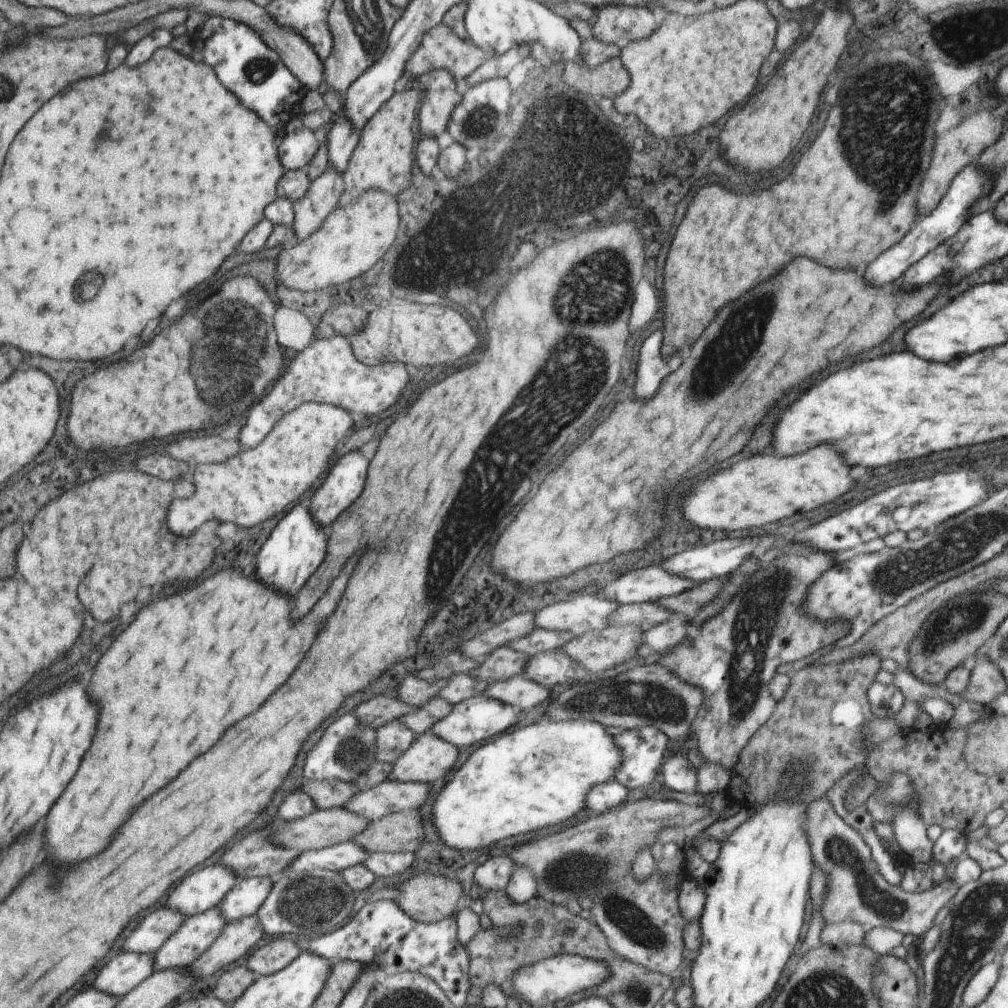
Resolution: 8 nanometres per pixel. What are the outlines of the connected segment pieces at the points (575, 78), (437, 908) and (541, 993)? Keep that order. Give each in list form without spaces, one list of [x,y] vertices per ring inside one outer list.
[[[620,57],[610,59],[590,68],[584,62],[565,62],[564,82],[576,88],[580,94],[596,101],[604,97],[613,99],[624,92],[630,84],[629,72],[625,69]]]
[[[430,872],[413,877],[394,888],[400,892],[394,901],[410,918],[423,923],[437,923],[456,917],[465,902],[464,891],[458,880]]]
[[[556,955],[538,963],[525,965],[520,968],[518,974],[514,975],[513,982],[515,989],[524,1000],[535,1007],[548,1003],[554,1004],[554,1002],[562,1000],[566,996],[576,994],[576,992],[597,987],[609,976],[609,966],[606,961],[594,960],[580,955]]]

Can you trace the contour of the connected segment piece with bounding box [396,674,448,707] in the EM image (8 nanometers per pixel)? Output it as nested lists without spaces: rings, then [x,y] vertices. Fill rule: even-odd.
[[[408,675],[398,686],[398,698],[406,704],[423,707],[431,698],[438,696],[440,689],[447,683],[446,679],[426,681],[415,675]]]

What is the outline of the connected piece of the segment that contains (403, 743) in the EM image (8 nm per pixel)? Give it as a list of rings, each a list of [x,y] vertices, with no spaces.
[[[396,719],[373,731],[376,736],[375,758],[378,764],[394,764],[410,745],[416,740],[416,735],[402,721]]]

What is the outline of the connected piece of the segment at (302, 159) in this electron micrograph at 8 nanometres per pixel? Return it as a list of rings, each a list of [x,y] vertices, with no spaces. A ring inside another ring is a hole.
[[[306,126],[302,129],[286,133],[278,144],[279,161],[286,171],[305,170],[320,143],[314,137],[314,131]]]

